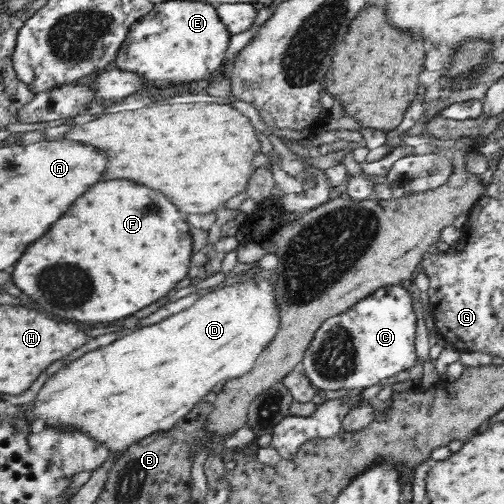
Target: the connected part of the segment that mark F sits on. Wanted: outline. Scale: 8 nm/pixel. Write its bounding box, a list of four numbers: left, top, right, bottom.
[10,180,194,322]

